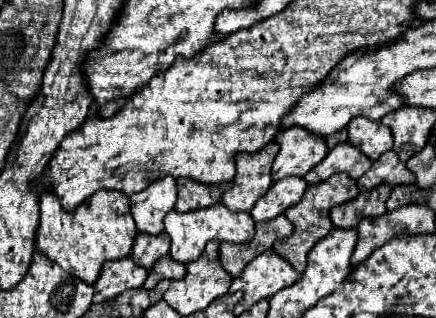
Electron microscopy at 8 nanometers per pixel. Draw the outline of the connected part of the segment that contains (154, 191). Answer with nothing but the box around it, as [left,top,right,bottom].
[129,177,177,235]

